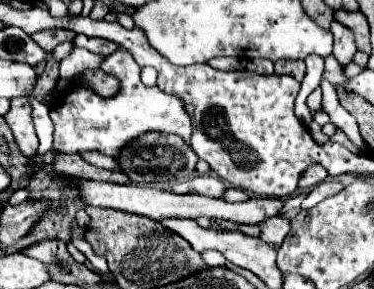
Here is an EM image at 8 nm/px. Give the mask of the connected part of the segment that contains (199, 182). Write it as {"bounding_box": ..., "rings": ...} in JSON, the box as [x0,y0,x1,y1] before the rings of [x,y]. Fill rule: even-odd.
{"bounding_box":[172,175,226,197],"rings":[[[198,175],[172,187],[172,193],[196,193],[196,195],[208,195],[208,197],[222,197],[224,191],[226,191],[224,181],[212,175]]]}

